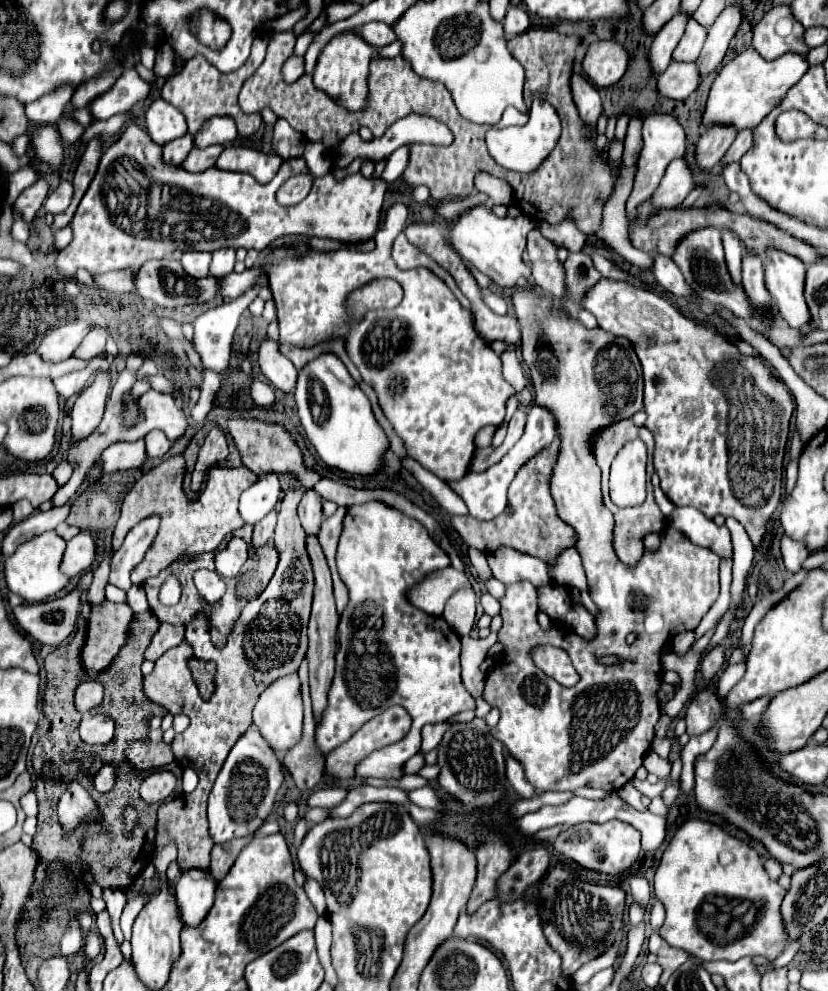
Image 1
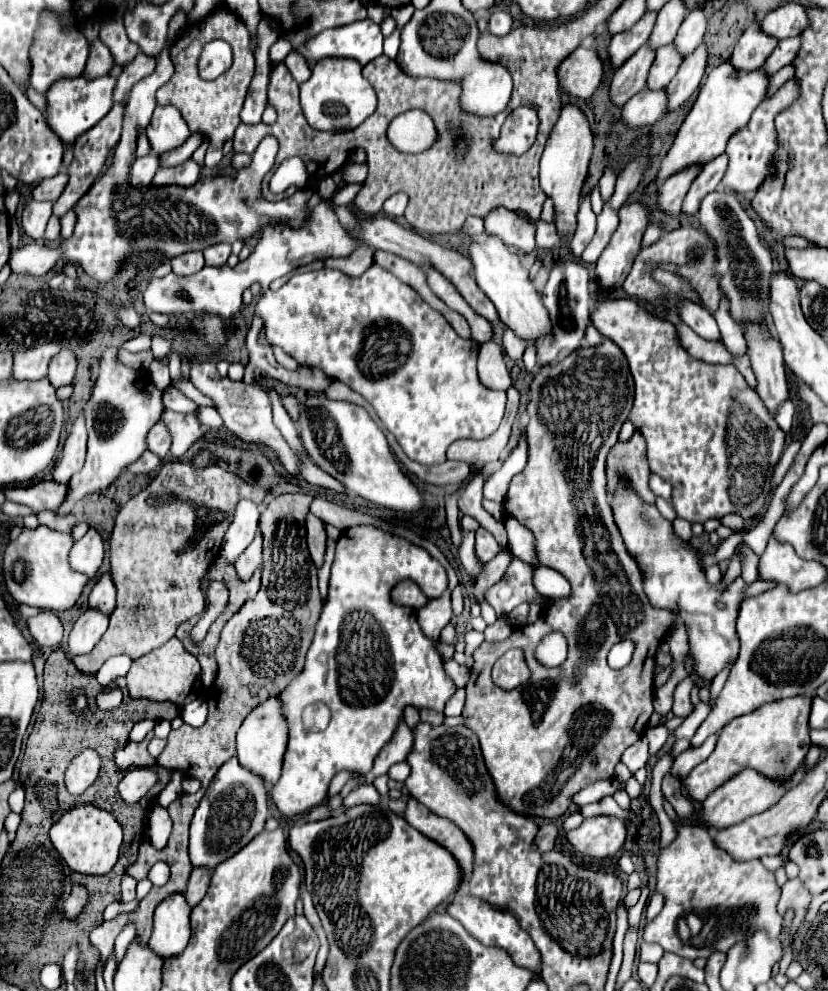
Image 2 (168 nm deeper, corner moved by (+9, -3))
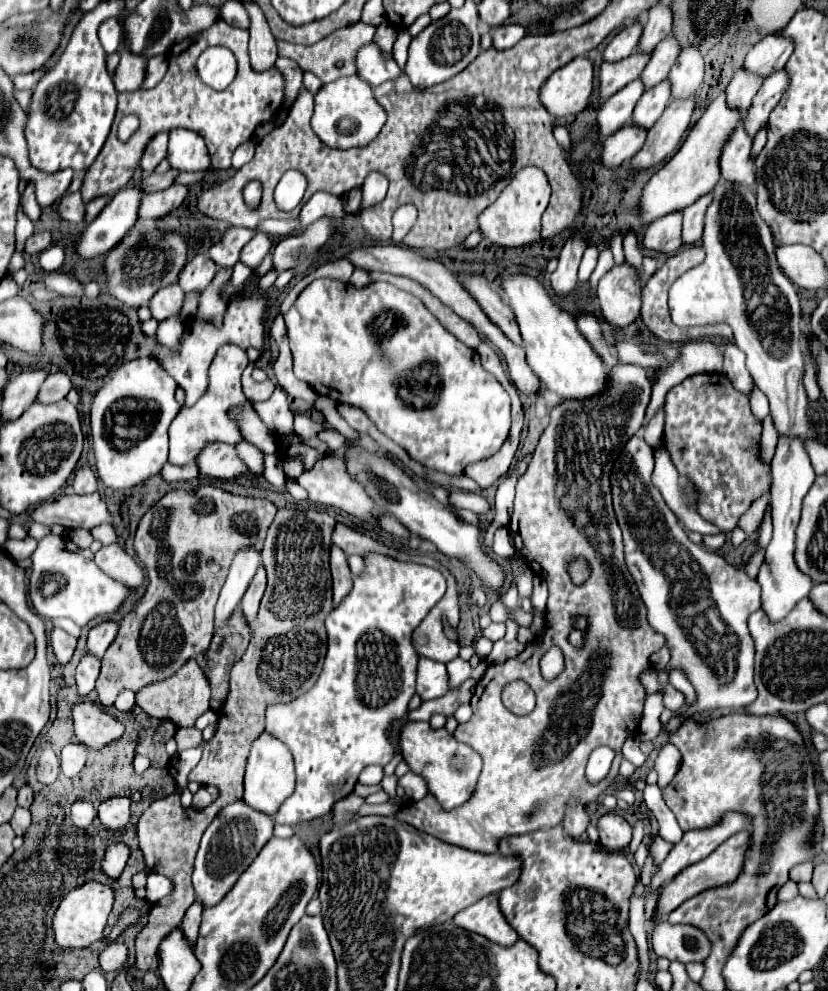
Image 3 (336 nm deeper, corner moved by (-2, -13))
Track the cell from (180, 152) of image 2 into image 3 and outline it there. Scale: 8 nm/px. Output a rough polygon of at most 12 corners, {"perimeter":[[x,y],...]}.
{"perimeter":[[178,170],[144,176],[138,186],[144,194],[172,186]]}

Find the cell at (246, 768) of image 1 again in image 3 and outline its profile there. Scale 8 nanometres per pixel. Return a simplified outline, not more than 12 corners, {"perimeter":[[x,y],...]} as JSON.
{"perimeter":[[242,800],[206,828],[192,874],[216,906],[272,838],[270,816]]}

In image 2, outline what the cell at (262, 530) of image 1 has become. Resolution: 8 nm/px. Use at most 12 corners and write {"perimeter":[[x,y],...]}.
{"perimeter":[[261,532],[235,560],[237,574],[249,580],[261,566]]}

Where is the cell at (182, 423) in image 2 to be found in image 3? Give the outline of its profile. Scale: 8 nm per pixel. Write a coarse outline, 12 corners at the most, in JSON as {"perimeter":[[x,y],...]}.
{"perimeter":[[212,442],[196,458],[204,476],[248,472],[234,446]]}

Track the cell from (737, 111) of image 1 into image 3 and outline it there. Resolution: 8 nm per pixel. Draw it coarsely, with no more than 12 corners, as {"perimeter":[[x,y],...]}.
{"perimeter":[[720,94],[648,180],[648,226],[720,180],[718,158],[742,114]]}

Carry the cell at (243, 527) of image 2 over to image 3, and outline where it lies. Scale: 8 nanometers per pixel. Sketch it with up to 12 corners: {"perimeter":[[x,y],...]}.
{"perimeter":[[260,552],[236,554],[214,612],[216,628],[226,624],[254,578]]}

